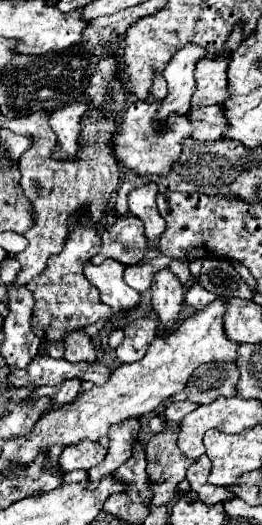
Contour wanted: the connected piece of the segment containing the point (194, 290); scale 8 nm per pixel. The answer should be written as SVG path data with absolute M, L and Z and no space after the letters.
M194 283L194 285L190 285L188 289L186 289L186 303L190 305L190 307L194 307L196 311L200 311L200 309L204 309L210 301L214 301L216 299L216 295L212 295L210 291L206 291L200 283Z

